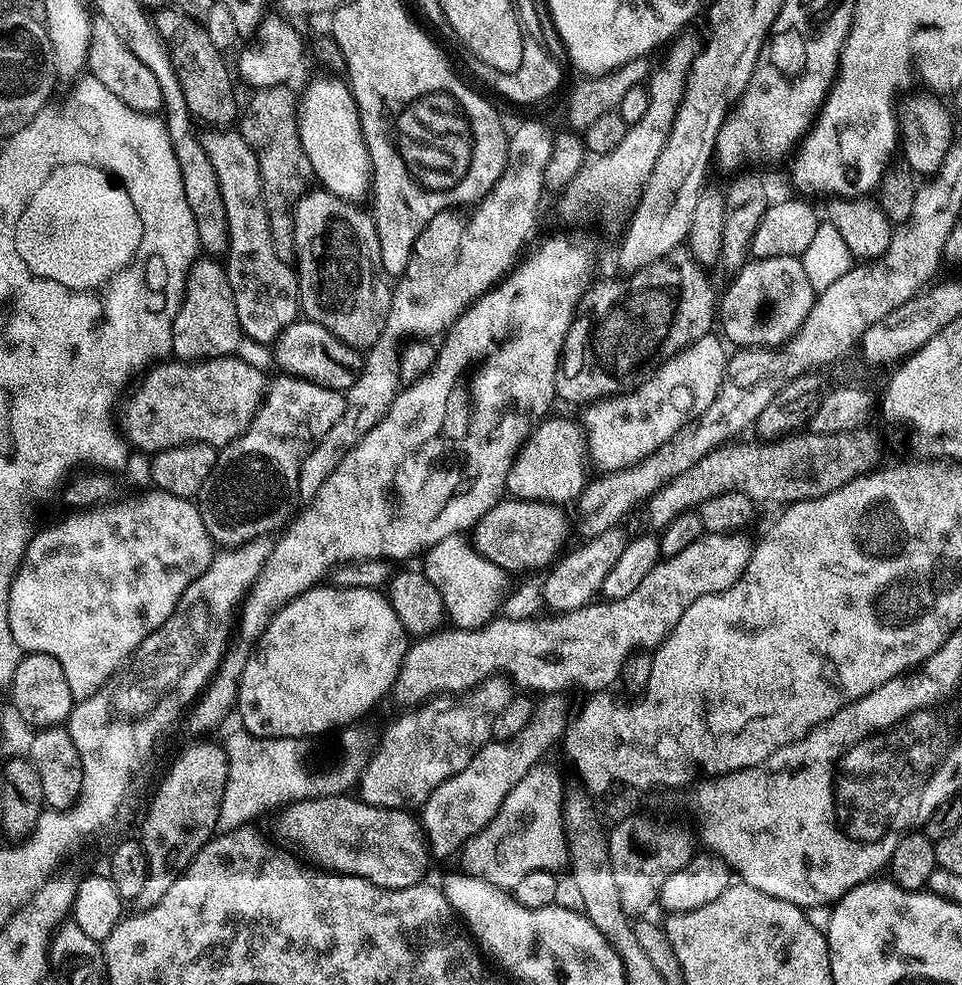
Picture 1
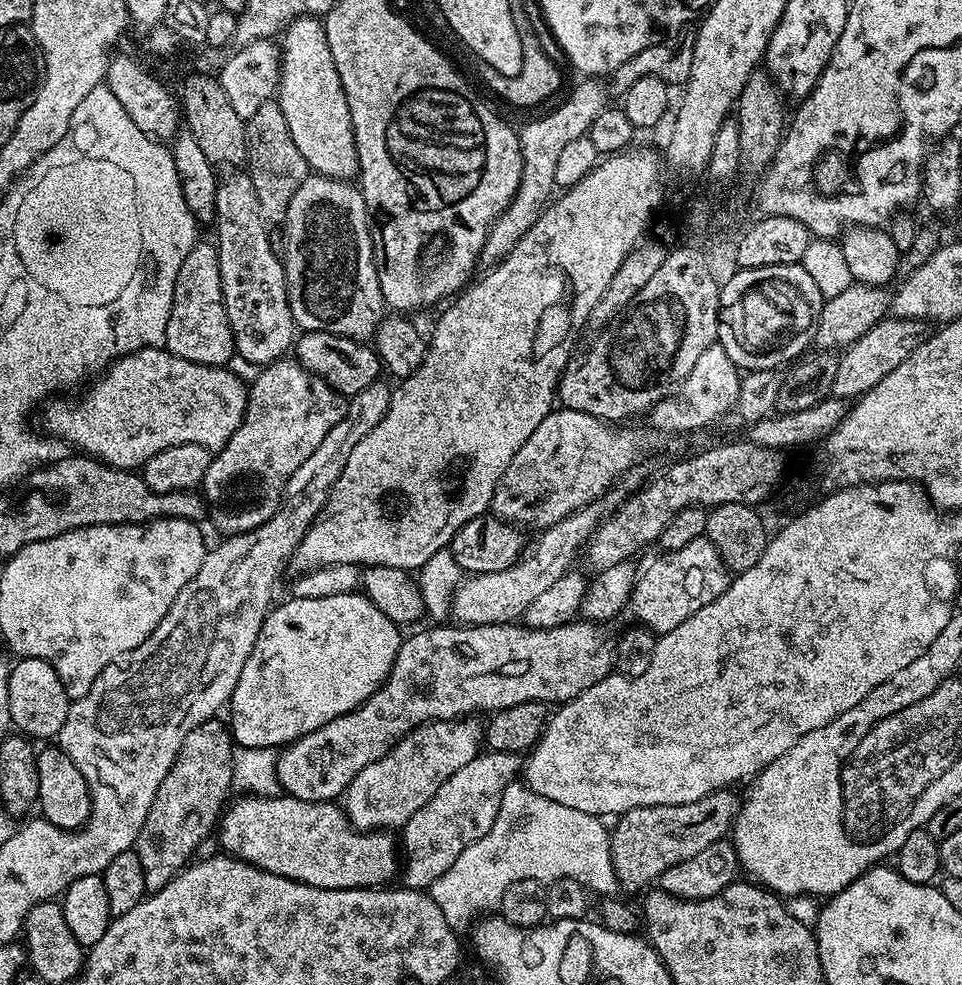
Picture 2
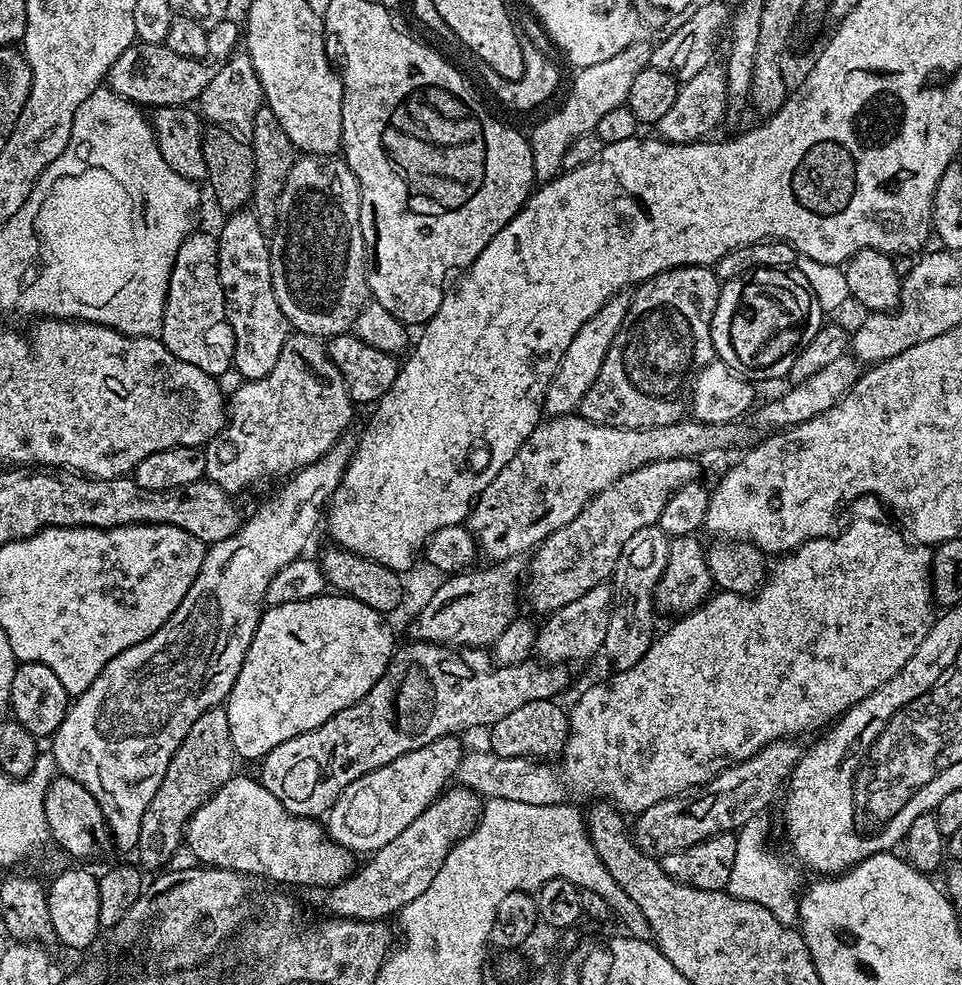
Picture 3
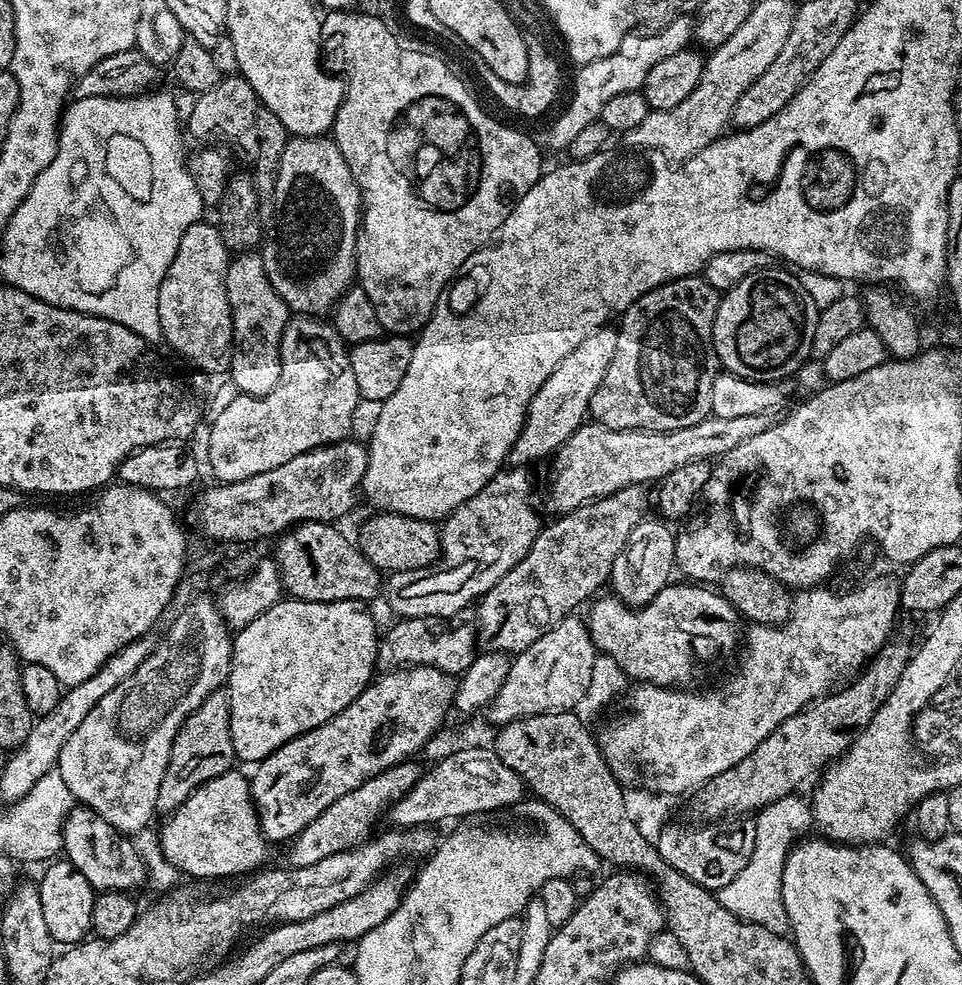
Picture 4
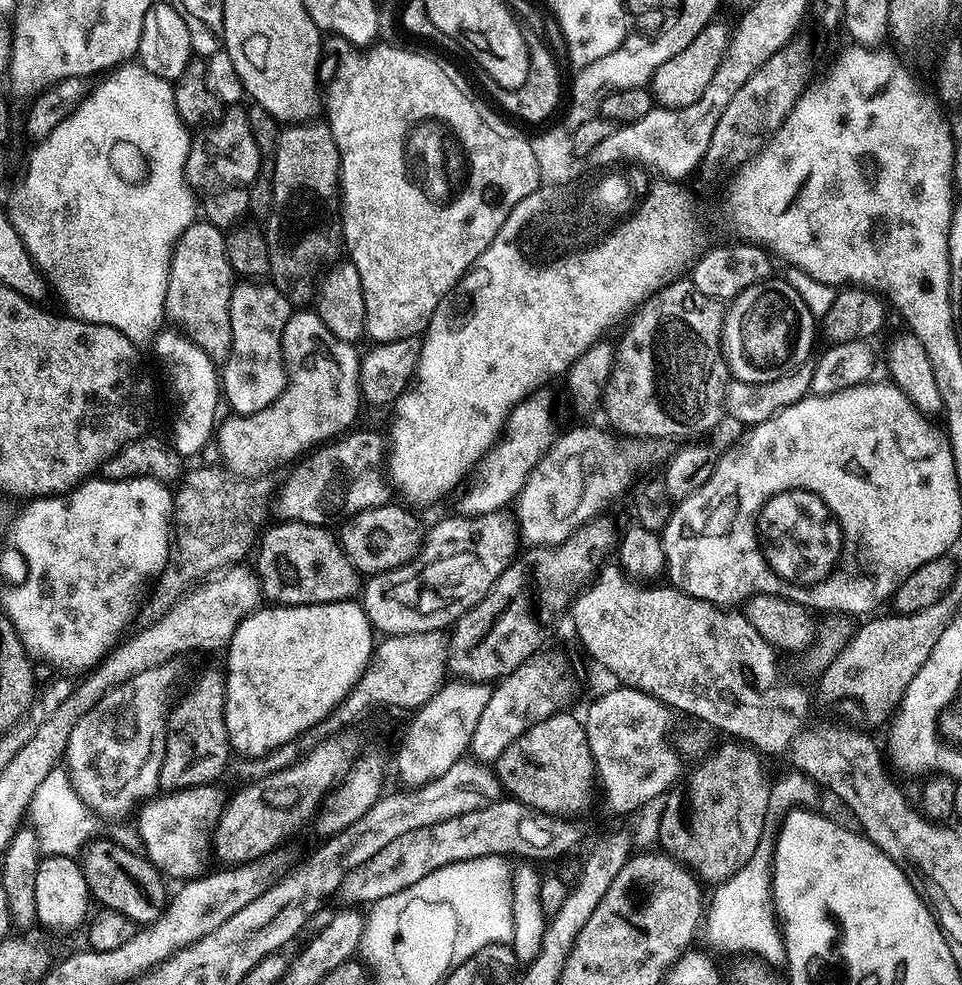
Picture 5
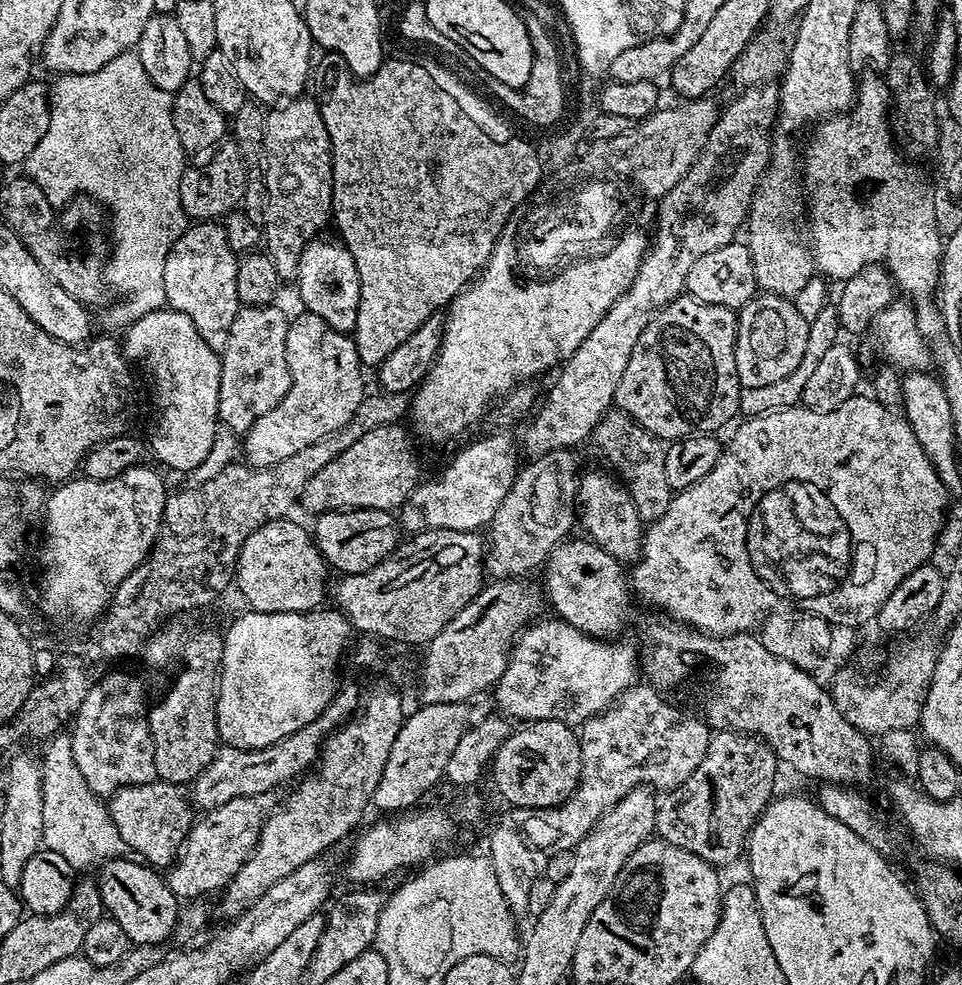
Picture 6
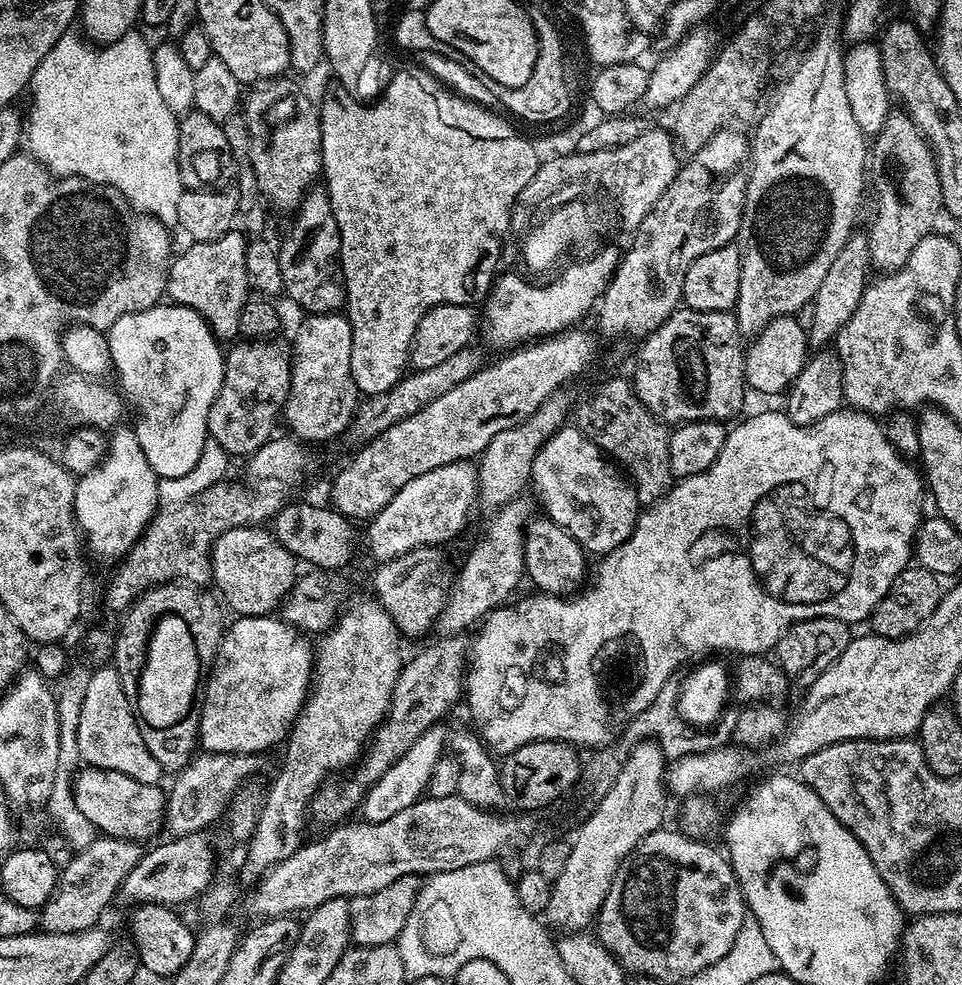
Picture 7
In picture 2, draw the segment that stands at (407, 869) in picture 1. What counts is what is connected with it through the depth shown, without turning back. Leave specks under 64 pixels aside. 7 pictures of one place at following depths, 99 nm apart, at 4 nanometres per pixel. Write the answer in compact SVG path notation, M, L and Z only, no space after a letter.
M277 794L273 796L241 795L240 800L233 799L231 803L223 809L222 815L218 820L218 836L220 832L220 844L225 853L245 860L248 864L253 864L263 872L270 872L285 876L291 880L296 880L300 884L309 884L319 888L374 888L387 885L387 880L397 879L398 876L398 840L391 831L388 830L361 830L354 828L348 820L348 813L344 811L339 803L330 800L299 800L287 794Z

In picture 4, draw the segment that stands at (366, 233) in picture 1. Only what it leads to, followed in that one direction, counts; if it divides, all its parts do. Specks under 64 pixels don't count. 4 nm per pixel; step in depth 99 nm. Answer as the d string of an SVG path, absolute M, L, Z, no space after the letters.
M327 135L292 136L289 139L286 150L282 150L270 207L272 225L269 228L267 225L262 255L274 290L278 290L282 302L286 302L293 313L313 318L331 313L356 280L356 237L362 224L360 191L335 139Z

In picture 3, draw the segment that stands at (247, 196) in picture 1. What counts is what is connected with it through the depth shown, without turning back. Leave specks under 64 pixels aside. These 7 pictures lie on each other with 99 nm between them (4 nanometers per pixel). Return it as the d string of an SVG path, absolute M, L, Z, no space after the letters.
M251 210L233 212L218 231L218 274L226 306L230 330L234 330L234 358L232 368L241 381L266 378L282 354L282 342L290 335L286 314L274 298L270 278L270 240L258 226L258 218Z

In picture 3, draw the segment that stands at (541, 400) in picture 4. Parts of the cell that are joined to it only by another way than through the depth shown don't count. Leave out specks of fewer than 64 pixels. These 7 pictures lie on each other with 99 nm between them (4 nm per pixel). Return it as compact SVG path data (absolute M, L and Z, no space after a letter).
M627 291L611 296L602 310L598 310L598 314L587 320L578 334L574 334L574 342L566 346L566 354L562 354L562 362L558 362L558 370L544 395L544 410L549 417L570 415L579 409L582 398L586 398L586 390L594 386L594 378L598 378L598 370L602 370L602 362L606 362L606 354L610 350L610 342L614 342L614 334L618 334L626 318L629 299Z

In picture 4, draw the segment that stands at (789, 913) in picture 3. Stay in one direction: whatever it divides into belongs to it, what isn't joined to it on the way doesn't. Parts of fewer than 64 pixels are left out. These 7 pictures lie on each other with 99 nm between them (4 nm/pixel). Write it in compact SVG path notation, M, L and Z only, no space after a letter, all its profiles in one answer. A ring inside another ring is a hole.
M800 794L778 798L770 806L760 809L754 816L754 850L750 853L750 862L742 866L742 871L730 886L719 889L722 906L730 910L741 920L760 924L766 930L781 934L789 931L786 906L782 902L782 874L792 849L805 835L804 831L813 827L812 805ZM801 835L801 836L800 836ZM800 836L800 837L799 837Z

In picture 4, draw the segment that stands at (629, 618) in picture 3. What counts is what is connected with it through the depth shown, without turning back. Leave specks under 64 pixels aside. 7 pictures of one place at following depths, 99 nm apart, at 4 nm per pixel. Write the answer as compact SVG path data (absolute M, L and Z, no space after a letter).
M645 518L638 526L634 526L634 534L628 545L622 554L618 554L618 558L614 558L610 588L630 608L647 606L673 579L672 572L676 568L676 532L668 529L671 527L667 523L656 520Z

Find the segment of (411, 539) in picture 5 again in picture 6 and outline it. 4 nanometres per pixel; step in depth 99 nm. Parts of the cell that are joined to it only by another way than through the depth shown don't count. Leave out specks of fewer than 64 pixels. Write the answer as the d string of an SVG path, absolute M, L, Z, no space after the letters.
M349 508L342 512L322 512L315 517L316 525L311 525L310 535L316 541L318 550L324 556L329 569L345 576L362 574L366 570L374 570L381 562L392 555L402 543L402 525L392 512L374 510L373 508Z

